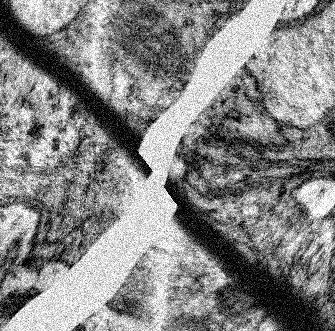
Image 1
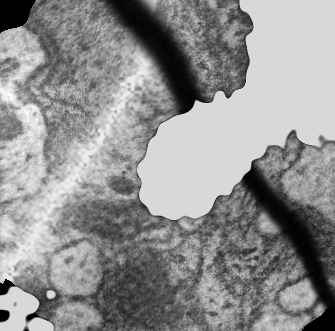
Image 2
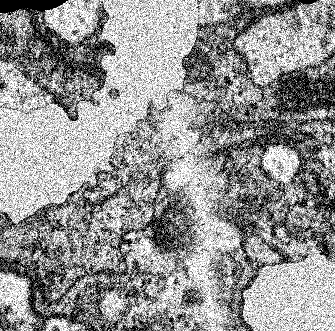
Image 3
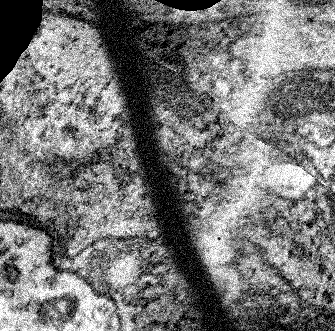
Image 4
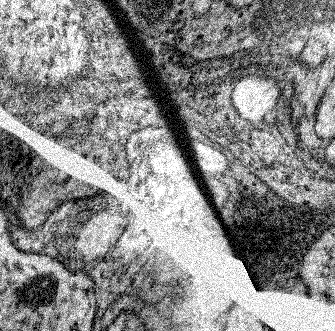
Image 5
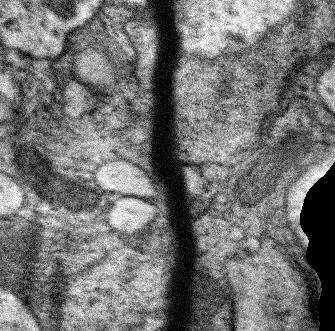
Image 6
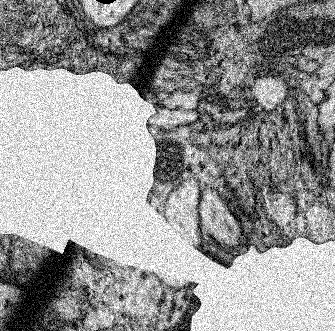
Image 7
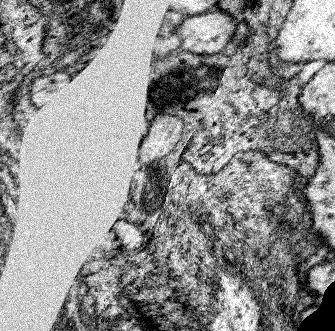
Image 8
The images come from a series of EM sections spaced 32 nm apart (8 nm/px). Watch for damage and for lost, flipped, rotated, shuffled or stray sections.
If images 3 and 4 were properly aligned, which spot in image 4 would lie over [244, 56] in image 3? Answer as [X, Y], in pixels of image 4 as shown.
[239, 65]

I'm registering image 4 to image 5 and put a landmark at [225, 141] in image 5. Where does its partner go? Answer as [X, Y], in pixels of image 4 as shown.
[246, 226]

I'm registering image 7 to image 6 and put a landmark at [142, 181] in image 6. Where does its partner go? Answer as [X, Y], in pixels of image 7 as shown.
[182, 194]

